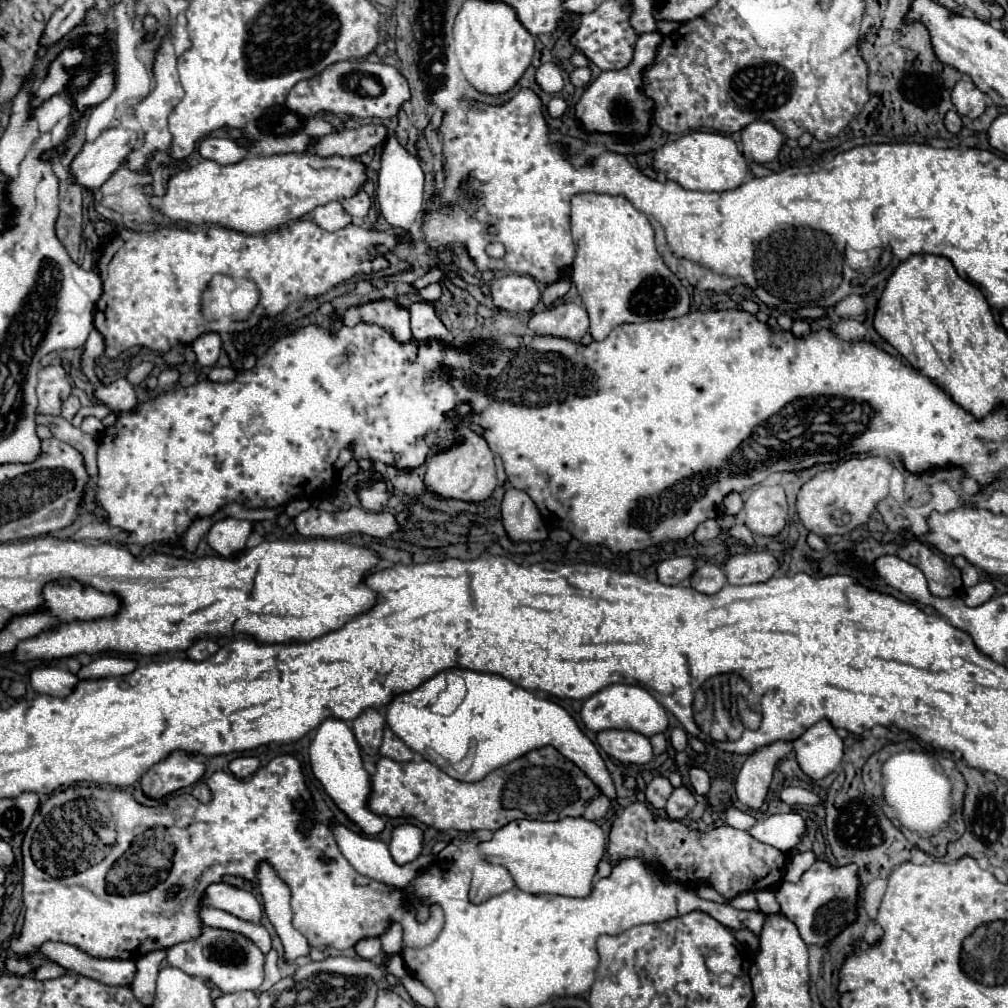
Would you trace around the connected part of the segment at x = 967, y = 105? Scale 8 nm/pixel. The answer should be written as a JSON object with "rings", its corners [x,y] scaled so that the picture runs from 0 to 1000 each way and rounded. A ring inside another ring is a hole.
{"rings":[[[953,78],[943,92],[943,100],[951,114],[957,114],[961,118],[969,118],[975,114],[979,106],[979,94],[973,92],[963,78]]]}

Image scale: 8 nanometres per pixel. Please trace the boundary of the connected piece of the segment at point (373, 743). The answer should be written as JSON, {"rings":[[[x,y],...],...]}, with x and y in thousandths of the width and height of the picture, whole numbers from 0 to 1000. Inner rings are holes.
{"rings":[[[364,703],[350,715],[350,729],[364,749],[376,749],[382,713],[376,705]]]}

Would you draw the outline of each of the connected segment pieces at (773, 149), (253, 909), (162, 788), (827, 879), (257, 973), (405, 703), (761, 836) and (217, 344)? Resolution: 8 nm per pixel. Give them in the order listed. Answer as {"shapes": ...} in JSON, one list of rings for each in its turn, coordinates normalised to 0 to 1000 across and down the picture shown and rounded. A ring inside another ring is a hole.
{"shapes":[[[[749,120],[735,130],[735,141],[731,143],[737,156],[749,162],[763,162],[778,144],[775,132],[761,120]]],[[[213,876],[213,878],[205,880],[205,888],[203,888],[201,896],[209,898],[213,902],[225,904],[247,916],[257,916],[259,908],[261,908],[259,898],[251,886],[227,880],[223,876]]],[[[176,745],[176,747],[168,749],[164,755],[152,759],[142,769],[140,779],[142,779],[142,785],[146,791],[160,793],[168,787],[178,785],[180,781],[191,779],[201,769],[201,765],[203,765],[201,757],[195,757],[195,755],[191,755],[189,749]],[[144,779],[156,779],[156,781],[146,783]]],[[[809,854],[807,860],[797,866],[793,876],[777,874],[773,882],[769,884],[771,894],[775,896],[775,904],[781,912],[785,912],[795,932],[801,938],[820,938],[828,928],[832,928],[844,914],[850,910],[850,860],[838,858],[838,860],[824,860],[818,854]]],[[[203,920],[197,932],[184,934],[178,938],[172,938],[166,941],[166,953],[168,957],[193,967],[193,969],[205,969],[209,975],[213,975],[221,985],[237,985],[237,983],[255,983],[261,975],[261,957],[263,947],[241,928]]],[[[453,664],[453,668],[443,666],[443,672],[441,667],[435,668],[418,682],[394,689],[384,699],[384,719],[390,723],[390,727],[394,727],[394,731],[398,731],[398,735],[402,735],[402,739],[418,747],[420,753],[445,767],[449,773],[463,777],[477,775],[489,763],[495,763],[529,743],[547,739],[559,751],[568,755],[576,765],[580,765],[582,771],[596,783],[602,793],[612,793],[610,779],[594,745],[557,699],[546,693],[535,693],[497,670],[465,664]],[[467,741],[471,743],[471,749],[465,765],[453,767],[451,759],[463,751]]],[[[791,807],[767,809],[757,814],[751,814],[743,828],[755,836],[761,836],[773,844],[783,846],[793,836],[793,828],[799,824],[799,814]]],[[[203,330],[195,338],[189,340],[195,350],[195,360],[203,364],[211,364],[219,350],[219,334],[215,330]]]]}

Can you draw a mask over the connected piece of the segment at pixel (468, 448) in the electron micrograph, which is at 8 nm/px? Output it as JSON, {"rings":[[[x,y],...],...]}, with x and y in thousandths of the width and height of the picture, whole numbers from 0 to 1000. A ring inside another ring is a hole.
{"rings":[[[457,422],[453,430],[459,434],[459,439],[447,443],[445,447],[434,449],[424,457],[422,469],[422,485],[439,493],[439,495],[455,495],[463,499],[477,499],[487,493],[493,483],[492,461],[489,449],[483,443],[481,436],[469,430],[465,424]]]}

